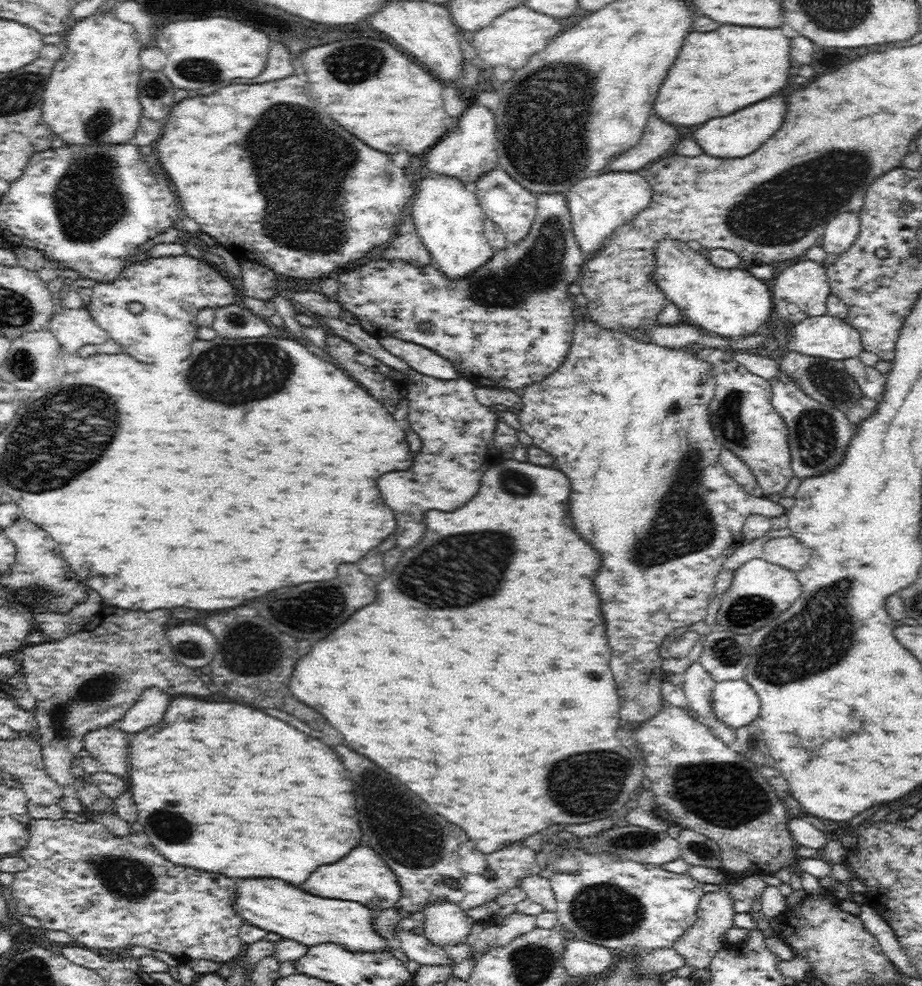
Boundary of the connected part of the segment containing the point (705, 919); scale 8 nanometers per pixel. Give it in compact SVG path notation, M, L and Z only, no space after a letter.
M727 881L719 884L718 892L705 893L698 906L698 920L692 925L674 944L674 949L683 957L686 965L692 966L693 970L706 969L710 961L723 948L727 941L725 937L727 930L733 927L734 916L736 916L733 899L728 894L725 885Z

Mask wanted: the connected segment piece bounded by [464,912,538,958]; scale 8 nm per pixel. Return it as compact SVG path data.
M514 912L504 916L504 920L492 917L481 922L475 922L466 936L465 942L470 947L469 958L481 951L501 948L510 944L510 940L524 936L526 932L537 926L537 916Z

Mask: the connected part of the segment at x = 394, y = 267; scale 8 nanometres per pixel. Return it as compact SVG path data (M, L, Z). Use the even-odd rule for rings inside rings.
M542 193L537 197L537 216L533 220L532 226L526 235L524 240L518 242L518 244L508 244L502 250L494 251L492 258L468 276L460 278L460 280L452 280L448 278L435 264L428 266L418 266L412 264L406 260L386 260L384 258L380 260L374 260L374 262L368 262L366 266L362 268L346 268L341 271L337 276L338 292L336 294L336 300L344 310L351 312L357 323L364 328L368 334L375 336L377 339L384 337L398 337L400 340L406 342L414 342L436 351L444 358L448 359L455 369L461 374L462 377L466 377L471 380L476 386L488 386L496 388L506 388L516 390L516 388L525 388L532 383L536 383L545 378L545 376L551 375L557 370L559 364L562 364L566 360L566 355L570 350L572 344L575 324L579 319L579 315L572 310L572 298L569 293L569 286L578 282L580 274L584 268L584 258L582 257L582 251L576 242L574 231L572 230L572 223L570 220L570 212L568 203L566 202L565 193ZM420 324L429 324L429 331L420 331Z

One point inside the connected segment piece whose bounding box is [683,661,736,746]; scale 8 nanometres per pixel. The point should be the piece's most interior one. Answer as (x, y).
(698, 685)

